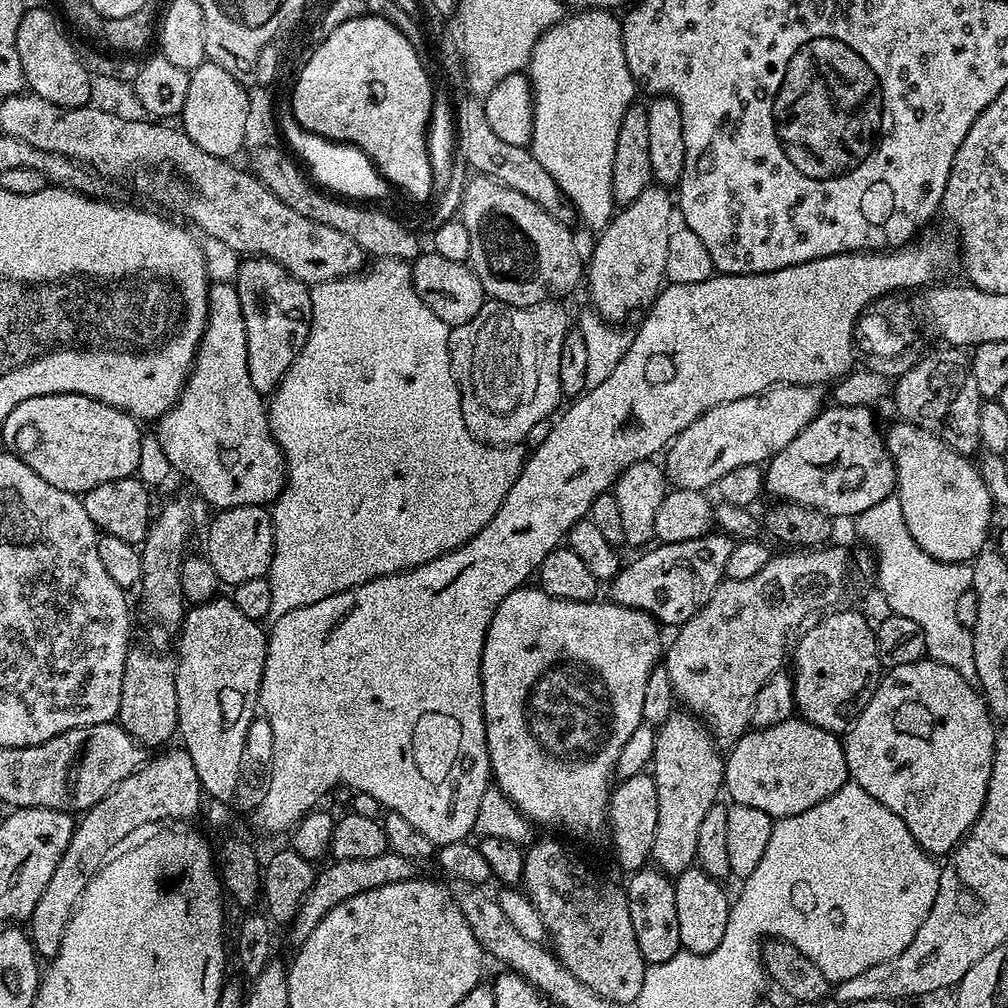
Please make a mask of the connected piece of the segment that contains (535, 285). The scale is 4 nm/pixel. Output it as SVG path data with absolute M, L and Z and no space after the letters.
M479 174L464 188L464 197L460 200L458 218L470 233L470 254L467 263L476 272L482 282L485 293L491 299L501 300L510 306L534 306L538 302L560 300L567 292L581 287L582 277L586 272L586 264L580 260L580 248L572 237L573 229L566 224L559 224L542 206L530 202L526 194L518 194L518 190L510 190L497 180Z

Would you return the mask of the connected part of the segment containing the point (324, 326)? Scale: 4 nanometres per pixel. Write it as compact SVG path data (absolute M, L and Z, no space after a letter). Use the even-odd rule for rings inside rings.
M380 258L374 264L376 265L372 269L369 267L357 275L342 276L339 280L322 282L311 289L312 324L308 327L308 337L302 346L302 350L294 358L290 370L286 370L282 382L276 388L276 391L271 393L270 399L266 404L268 409L268 425L272 431L272 437L276 439L276 445L280 447L280 452L284 456L284 466L286 469L284 489L280 491L280 495L270 505L272 529L274 530L274 554L272 555L270 570L267 574L268 581L270 582L269 621L282 618L282 614L286 614L290 610L298 610L302 606L310 606L314 602L322 602L322 598L330 598L342 590L353 588L359 584L365 584L379 576L389 576L395 572L407 572L410 568L417 568L434 558L438 558L442 554L453 552L455 548L461 548L470 538L474 538L474 534L478 534L478 530L482 530L482 526L486 526L486 522L490 522L490 518L494 518L494 514L498 514L498 506L502 506L502 498L506 498L506 494L510 494L510 486L514 486L518 474L524 468L526 452L523 447L484 444L481 440L476 439L475 436L470 434L470 430L466 426L466 418L462 418L460 391L456 385L455 378L452 376L452 363L450 362L450 354L448 353L448 333L450 329L447 324L442 322L442 318L438 318L438 314L434 314L434 310L430 310L430 306L426 306L426 302L422 302L422 298L418 298L418 294L412 285L411 267L405 261L399 259Z

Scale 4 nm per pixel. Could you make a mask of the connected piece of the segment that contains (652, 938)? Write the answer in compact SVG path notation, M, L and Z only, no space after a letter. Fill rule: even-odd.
M645 866L631 873L627 879L630 922L634 922L634 938L638 938L638 950L642 950L645 965L670 962L670 958L682 951L678 938L678 906L674 902L676 886L673 877L655 866Z

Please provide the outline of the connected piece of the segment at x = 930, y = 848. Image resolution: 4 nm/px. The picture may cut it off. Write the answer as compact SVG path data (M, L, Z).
M931 658L893 668L890 674L881 675L880 685L874 690L868 707L862 710L862 714L858 714L858 718L852 722L852 727L843 737L844 757L851 783L862 786L862 790L866 790L866 794L870 794L870 798L878 798L878 802L882 802L882 806L886 806L886 810L898 814L898 818L902 818L902 822L906 822L910 834L914 834L918 846L923 848L929 856L947 857L952 849L963 840L965 834L971 830L978 814L984 809L998 731L997 725L994 726L992 723L994 723L994 717L989 712L983 695L974 687L973 681L962 678L962 674L958 674L958 670L950 670L950 666L942 666Z

